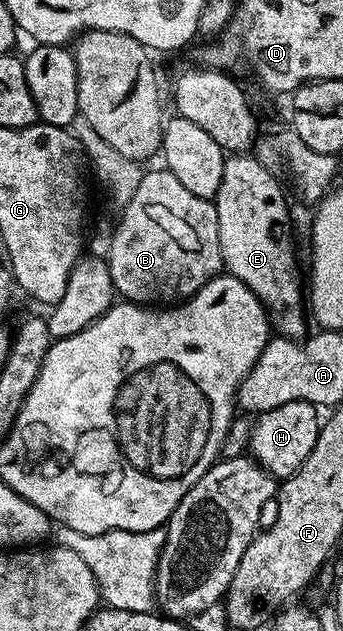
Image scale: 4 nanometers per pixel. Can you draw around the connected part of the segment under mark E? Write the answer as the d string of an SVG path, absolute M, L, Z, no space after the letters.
M232 152L224 159L222 184L218 184L214 201L224 270L242 280L242 284L254 292L256 299L268 311L271 329L279 337L303 339L309 333L306 290L300 287L300 270L296 267L296 254L291 244L276 235L276 226L288 218L288 202L284 199L279 180L252 152Z

